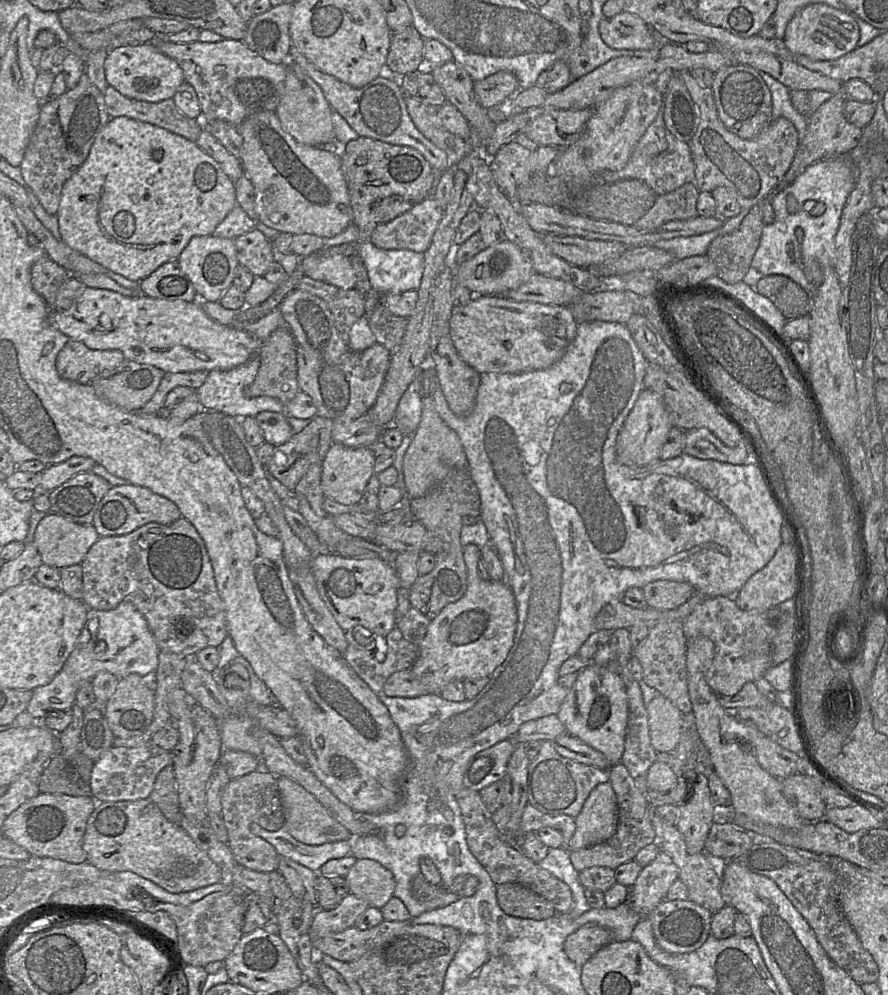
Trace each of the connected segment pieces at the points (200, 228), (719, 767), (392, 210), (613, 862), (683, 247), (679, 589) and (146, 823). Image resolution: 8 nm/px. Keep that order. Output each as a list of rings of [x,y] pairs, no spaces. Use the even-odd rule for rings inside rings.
[[[125,116],[110,118],[96,137],[88,157],[76,172],[65,182],[57,212],[62,241],[107,270],[118,273],[129,280],[140,282],[162,264],[178,259],[194,236],[212,235],[215,228],[237,205],[234,182],[226,175],[219,163],[203,151],[195,142],[170,132],[165,128]]]
[[[698,636],[687,641],[687,686],[692,712],[699,735],[709,751],[713,771],[731,794],[732,810],[775,827],[799,828],[805,822],[798,815],[795,807],[784,797],[781,780],[770,775],[759,765],[753,747],[744,739],[744,723],[722,707],[718,697],[706,682],[706,671],[714,655],[715,645],[709,638]]]
[[[359,136],[339,146],[339,151],[350,196],[352,222],[359,230],[360,242],[370,240],[379,224],[393,220],[431,195],[437,172],[410,146]]]
[[[619,762],[608,770],[609,783],[611,783],[617,799],[617,828],[609,839],[569,852],[571,864],[578,872],[592,866],[604,866],[615,870],[619,865],[635,860],[635,856],[641,848],[656,842],[656,833],[650,819],[650,803],[647,795],[636,787],[633,778],[622,763]]]
[[[743,209],[742,214],[720,226],[712,232],[706,232],[700,235],[675,237],[672,239],[660,240],[652,246],[666,250],[673,254],[675,259],[684,259],[696,255],[706,254],[710,243],[718,236],[729,234],[736,230],[741,224],[743,218],[749,209]]]
[[[668,580],[650,582],[642,589],[647,607],[661,610],[677,608],[695,594],[691,584]]]
[[[148,798],[98,802],[84,834],[86,862],[110,872],[130,871],[169,893],[185,893],[224,881],[224,873],[178,824],[166,819]]]

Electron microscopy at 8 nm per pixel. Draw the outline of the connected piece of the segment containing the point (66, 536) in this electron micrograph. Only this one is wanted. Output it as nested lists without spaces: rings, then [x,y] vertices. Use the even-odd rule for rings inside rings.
[[[47,513],[37,525],[33,542],[42,562],[60,569],[80,564],[99,537],[92,524],[82,525]]]

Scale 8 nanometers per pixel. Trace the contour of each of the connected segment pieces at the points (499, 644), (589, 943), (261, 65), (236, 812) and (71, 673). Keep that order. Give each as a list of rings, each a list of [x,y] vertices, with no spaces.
[[[475,544],[463,546],[463,558],[467,568],[467,589],[457,601],[443,607],[430,620],[427,631],[419,644],[419,654],[411,670],[427,688],[428,693],[439,694],[443,687],[452,680],[477,679],[491,677],[499,667],[513,645],[517,626],[517,606],[511,588],[504,581],[483,580],[478,574],[480,547]]]
[[[586,924],[566,938],[563,949],[572,962],[582,967],[611,941],[612,934],[608,929],[595,924]]]
[[[157,38],[148,43],[174,59],[198,97],[202,121],[223,120],[234,126],[262,111],[275,111],[284,92],[286,64],[274,64],[249,49],[241,40],[172,43]]]
[[[260,766],[257,771],[230,780],[222,794],[221,806],[221,817],[228,832],[227,846],[236,865],[262,873],[277,871],[280,856],[275,851],[275,848],[250,831],[251,824],[257,824],[267,831],[277,831],[283,827],[284,813],[277,787],[277,777]]]
[[[123,601],[109,611],[89,609],[77,643],[62,669],[49,684],[33,690],[26,711],[35,721],[42,721],[53,710],[70,711],[81,683],[91,682],[99,672],[109,672],[117,678],[136,673],[149,680],[158,666],[159,651],[147,621],[132,603]]]

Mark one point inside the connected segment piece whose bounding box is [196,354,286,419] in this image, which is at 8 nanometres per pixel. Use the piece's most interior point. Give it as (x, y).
(223, 390)

